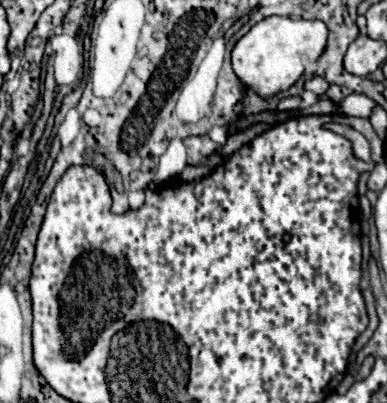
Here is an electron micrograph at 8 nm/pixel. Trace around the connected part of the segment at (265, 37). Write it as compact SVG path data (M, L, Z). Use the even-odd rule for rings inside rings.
M266 17L236 43L232 67L240 81L244 81L246 87L256 89L258 95L276 95L294 85L302 77L308 63L318 61L318 57L326 51L326 43L328 27L318 19L306 21L290 17Z

